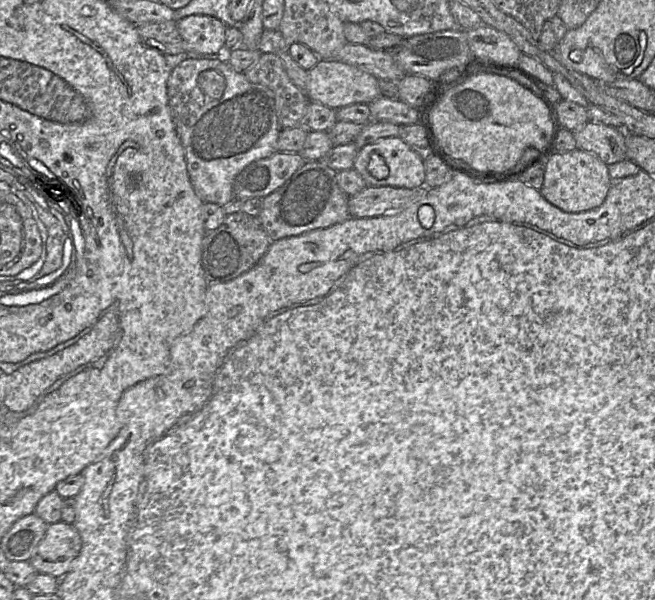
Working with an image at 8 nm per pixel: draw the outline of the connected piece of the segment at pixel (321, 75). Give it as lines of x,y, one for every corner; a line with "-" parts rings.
322,60
308,71
307,97
335,110
356,103
370,103
380,96
378,78
374,75
341,62
339,60

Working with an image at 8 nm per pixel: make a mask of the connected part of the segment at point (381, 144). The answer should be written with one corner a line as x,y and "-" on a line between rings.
398,135
384,137
359,149
354,161
355,169
365,180
366,186
393,186
421,188
425,186
425,166
421,156

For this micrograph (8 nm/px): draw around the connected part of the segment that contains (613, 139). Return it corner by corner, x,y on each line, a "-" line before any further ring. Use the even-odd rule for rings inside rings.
588,121
582,128
572,132
575,135
577,148
592,153
607,165
627,159
626,132
622,128

